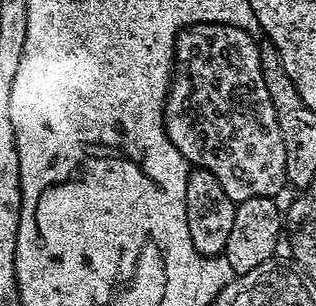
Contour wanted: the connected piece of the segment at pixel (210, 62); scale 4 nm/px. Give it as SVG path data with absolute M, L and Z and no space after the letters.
M201 22L195 26L185 26L178 31L178 45L176 47L176 65L170 79L170 91L166 94L166 134L172 144L191 167L212 172L216 180L220 180L220 188L228 192L228 196L235 204L253 198L274 198L281 192L282 186L287 185L286 169L284 168L284 140L280 136L280 124L276 124L276 108L272 108L272 100L268 96L268 88L264 88L264 76L260 68L259 43L254 42L255 35L249 30L241 30L228 24L215 22Z

